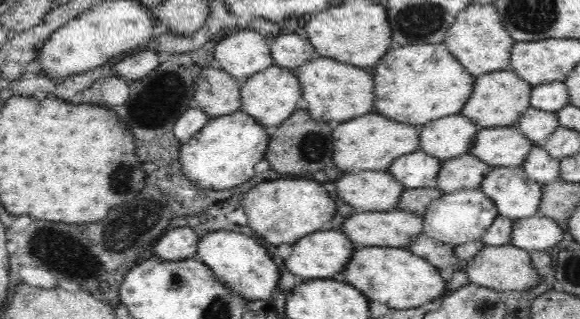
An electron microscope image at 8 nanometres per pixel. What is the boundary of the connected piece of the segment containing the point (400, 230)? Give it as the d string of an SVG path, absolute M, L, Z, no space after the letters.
M366 211L353 213L344 219L341 231L352 243L359 246L396 247L410 246L414 237L425 231L425 219L410 211Z

